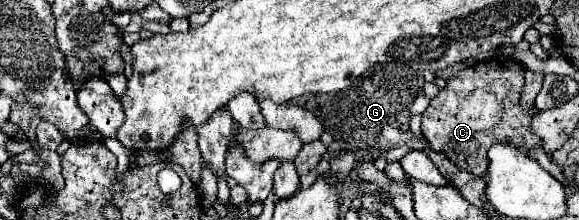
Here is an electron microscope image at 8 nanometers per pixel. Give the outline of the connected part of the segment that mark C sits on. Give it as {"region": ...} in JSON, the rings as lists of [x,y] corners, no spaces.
{"region":[[[505,56],[479,62],[451,76],[421,116],[421,132],[431,148],[443,152],[461,170],[481,176],[487,170],[487,148],[495,142],[523,148],[541,146],[539,138],[531,132],[533,114],[519,108],[523,76],[525,68]]]}

